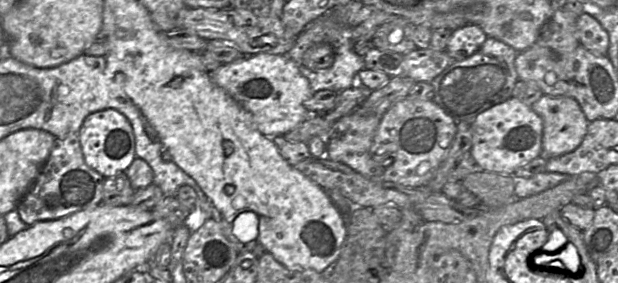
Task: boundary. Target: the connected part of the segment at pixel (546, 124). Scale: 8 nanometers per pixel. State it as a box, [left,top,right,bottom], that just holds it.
[530,95,589,156]

